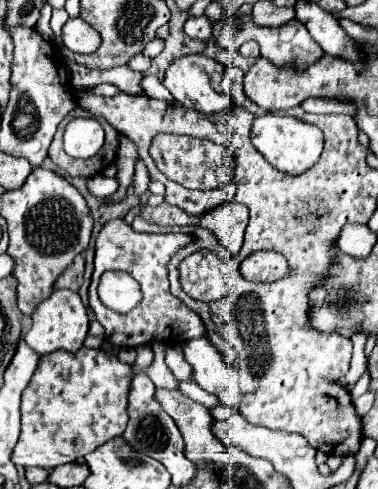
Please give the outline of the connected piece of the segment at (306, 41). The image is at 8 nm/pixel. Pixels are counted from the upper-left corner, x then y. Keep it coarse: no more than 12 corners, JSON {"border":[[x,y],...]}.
{"border":[[241,16],[233,48],[257,40],[275,66],[307,68],[323,56],[307,26],[293,18],[279,28]]}

